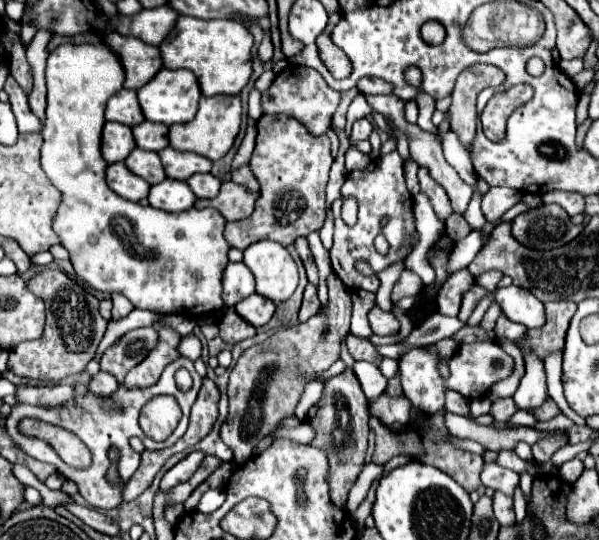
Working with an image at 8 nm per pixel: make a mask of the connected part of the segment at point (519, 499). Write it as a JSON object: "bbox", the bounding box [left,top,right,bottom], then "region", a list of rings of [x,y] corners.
{"bbox":[514,487,526,523],"region":[[[516,487],[516,491],[514,491],[514,511],[516,511],[516,521],[522,523],[526,517],[526,497],[520,487]]]}

